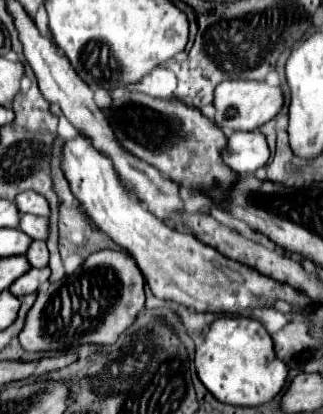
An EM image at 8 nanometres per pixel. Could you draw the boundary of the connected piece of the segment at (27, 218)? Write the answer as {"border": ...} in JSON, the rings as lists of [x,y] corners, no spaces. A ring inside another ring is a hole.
{"border":[[[21,215],[21,231],[27,233],[31,239],[47,241],[49,237],[49,219],[37,215]]]}

